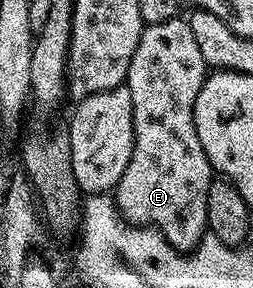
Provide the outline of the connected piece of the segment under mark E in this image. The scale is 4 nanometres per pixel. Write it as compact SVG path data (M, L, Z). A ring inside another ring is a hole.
M187 17L145 25L126 79L132 105L132 155L114 197L127 222L159 230L181 252L194 249L208 230L206 196L214 171L202 152L198 128L194 128L194 100L198 100L205 77L202 52L198 52Z

